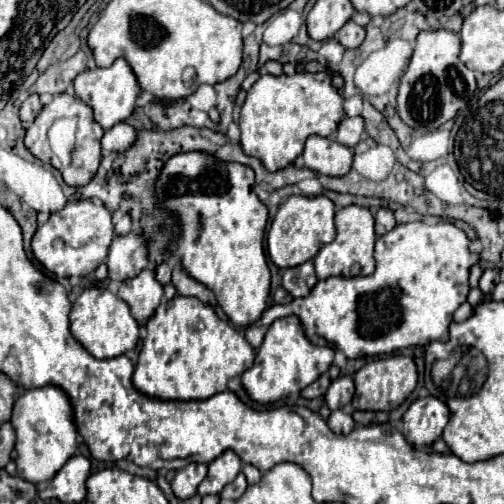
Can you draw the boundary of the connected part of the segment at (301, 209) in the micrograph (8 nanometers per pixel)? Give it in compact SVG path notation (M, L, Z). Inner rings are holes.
M290 196L272 220L272 226L266 236L268 256L278 268L292 268L306 260L312 260L320 246L330 244L336 238L334 226L336 206L326 196Z

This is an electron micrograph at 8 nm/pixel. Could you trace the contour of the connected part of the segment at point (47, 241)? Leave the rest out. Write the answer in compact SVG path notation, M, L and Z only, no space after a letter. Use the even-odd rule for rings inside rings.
M92 200L68 202L60 212L54 212L32 238L34 258L54 276L88 276L98 264L106 262L108 246L114 238L114 224L110 212Z

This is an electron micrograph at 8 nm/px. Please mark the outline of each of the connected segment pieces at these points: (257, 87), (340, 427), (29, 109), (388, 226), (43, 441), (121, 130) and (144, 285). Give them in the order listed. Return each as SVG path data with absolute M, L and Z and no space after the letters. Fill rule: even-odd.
M296 72L292 76L264 74L248 90L248 98L240 110L240 144L248 156L258 158L270 172L274 172L286 168L302 154L310 134L332 136L342 118L342 96L332 86L326 72Z
M334 410L328 418L328 426L334 434L348 434L354 428L354 418L346 410Z
M30 94L20 106L20 120L22 122L32 122L40 110L42 110L42 102L40 102L38 94Z
M380 208L376 214L376 234L384 236L386 232L390 232L396 226L394 220L394 212L390 208Z
M58 386L28 390L16 400L10 422L16 430L18 476L32 484L52 480L52 476L76 452L76 426L72 420L72 406L64 390L60 390Z
M120 122L120 124L116 124L116 126L112 126L110 130L104 132L102 148L104 148L104 152L114 152L114 150L122 152L134 140L136 140L136 130L132 126L128 126L126 122Z
M144 270L138 276L124 280L118 288L118 296L130 306L132 316L138 322L146 322L158 308L164 296L164 286L156 280L152 270Z

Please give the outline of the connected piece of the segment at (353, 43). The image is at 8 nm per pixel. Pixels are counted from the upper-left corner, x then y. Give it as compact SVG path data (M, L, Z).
M348 20L338 32L336 32L336 40L344 46L344 48L358 48L362 44L366 36L366 30L362 26L358 26L354 20Z

